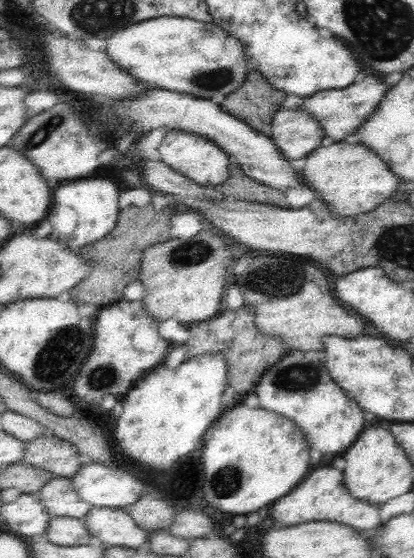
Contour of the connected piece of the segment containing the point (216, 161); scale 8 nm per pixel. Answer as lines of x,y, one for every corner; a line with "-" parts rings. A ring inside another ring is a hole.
170,130
162,138
162,142
158,146
158,154
160,154
160,160
166,166
170,166
174,172
190,178
192,182
200,184
202,188
206,188
206,186
214,188
214,186
222,184
228,178
230,158
222,148
218,148
208,138
202,138
202,136
196,136
196,134
188,134
188,132
182,132
182,130

